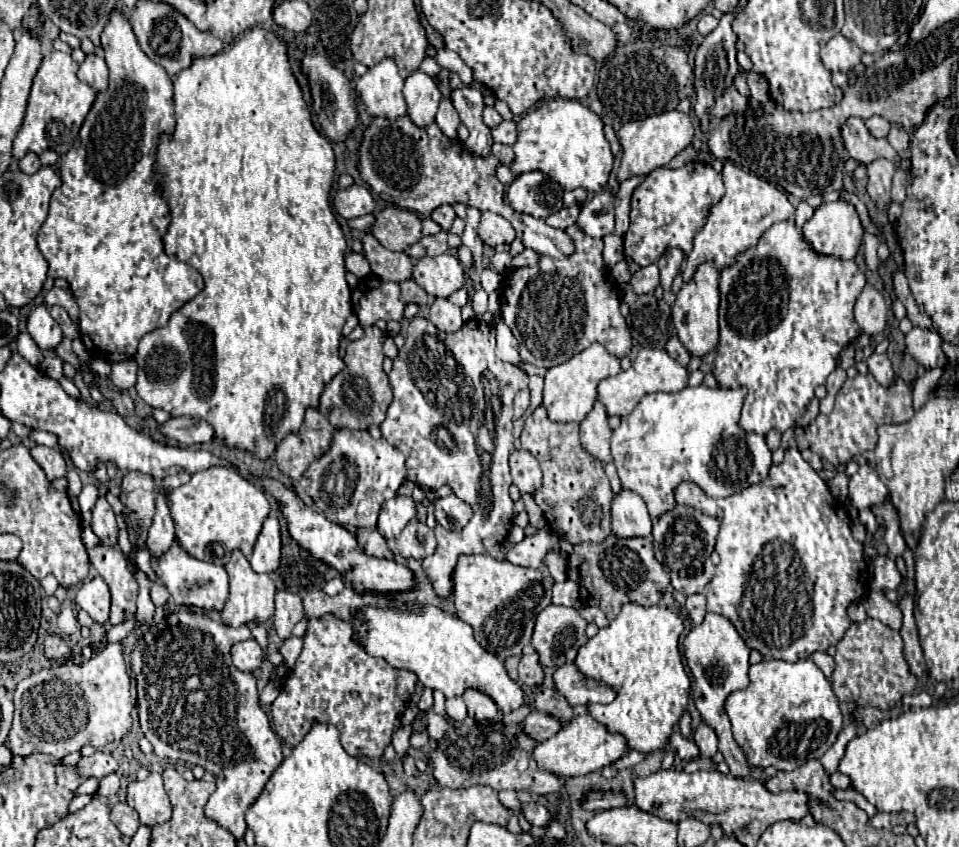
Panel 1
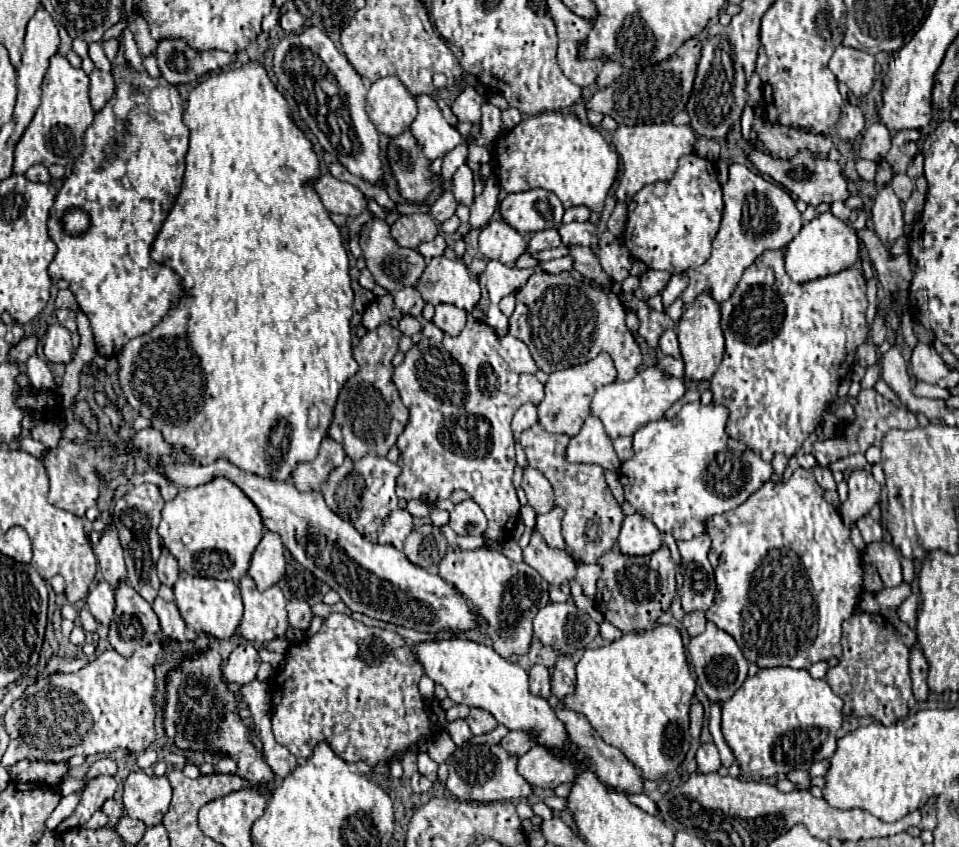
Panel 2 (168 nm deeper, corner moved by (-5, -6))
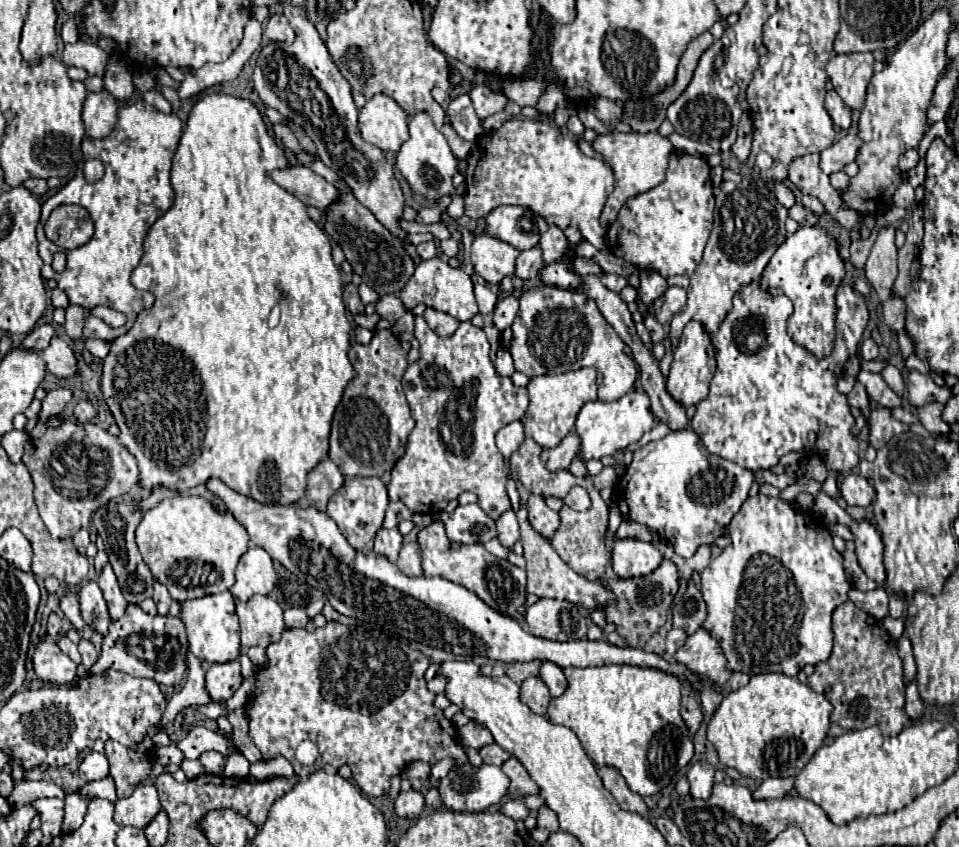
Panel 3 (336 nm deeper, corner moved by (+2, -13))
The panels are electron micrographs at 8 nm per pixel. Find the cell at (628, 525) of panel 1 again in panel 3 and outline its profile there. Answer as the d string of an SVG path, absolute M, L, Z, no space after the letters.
M616 539L612 547L612 571L620 579L646 577L662 559L662 553L652 543L636 539Z

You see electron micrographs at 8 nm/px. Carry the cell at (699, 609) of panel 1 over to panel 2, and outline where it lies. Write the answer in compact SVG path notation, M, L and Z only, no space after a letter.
M689 612L689 614L685 614L685 618L683 618L683 624L685 624L685 628L687 628L687 632L689 632L689 636L697 636L697 634L701 634L703 630L705 630L705 612Z

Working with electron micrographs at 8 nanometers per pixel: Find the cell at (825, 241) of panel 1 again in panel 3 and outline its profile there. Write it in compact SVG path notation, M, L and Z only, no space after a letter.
M804 225L794 235L788 235L786 241L776 249L760 279L762 291L770 295L784 293L794 303L794 313L788 317L788 335L794 343L812 351L820 359L830 355L836 341L834 293L844 275L844 261L840 259L834 239L828 235L828 231L818 225Z

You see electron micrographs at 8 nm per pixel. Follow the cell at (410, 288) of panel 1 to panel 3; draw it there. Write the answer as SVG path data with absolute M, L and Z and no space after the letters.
M384 295L376 303L376 313L382 319L388 319L390 323L396 323L406 313L406 309L404 309L404 305L400 305L400 299L396 295Z

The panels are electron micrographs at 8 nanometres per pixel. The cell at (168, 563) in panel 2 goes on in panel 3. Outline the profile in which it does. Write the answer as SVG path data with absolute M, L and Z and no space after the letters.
M154 583L154 603L158 607L158 615L168 615L168 609L170 609L170 603L172 603L172 597L168 593L168 589L164 589L164 585L160 583Z

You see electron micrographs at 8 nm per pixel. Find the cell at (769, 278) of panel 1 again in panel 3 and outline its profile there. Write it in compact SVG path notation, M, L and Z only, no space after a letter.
M758 281L744 285L734 295L734 307L720 325L718 333L712 335L712 347L716 353L716 373L710 381L710 393L696 405L692 429L700 435L704 447L722 459L738 463L744 469L758 471L774 467L782 455L800 451L812 457L824 457L830 471L850 471L858 465L858 439L852 435L856 425L848 397L838 395L836 383L842 377L842 367L850 355L856 353L860 337L868 323L868 309L864 297L850 285L840 285L836 291L836 347L830 357L816 359L810 351L796 345L786 333L786 319L792 315L792 303L788 297L772 297L764 293Z

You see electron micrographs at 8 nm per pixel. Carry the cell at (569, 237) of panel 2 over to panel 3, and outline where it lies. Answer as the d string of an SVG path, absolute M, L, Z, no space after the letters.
M550 225L548 231L540 237L540 249L542 249L542 259L544 263L552 263L558 261L566 249L568 249L568 239L564 237L562 229L558 229L556 225Z

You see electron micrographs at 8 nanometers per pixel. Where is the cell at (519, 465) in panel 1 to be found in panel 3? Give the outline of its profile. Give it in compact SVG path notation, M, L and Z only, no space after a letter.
M530 495L528 499L528 519L530 525L546 539L550 539L560 527L560 515L554 513L538 495Z

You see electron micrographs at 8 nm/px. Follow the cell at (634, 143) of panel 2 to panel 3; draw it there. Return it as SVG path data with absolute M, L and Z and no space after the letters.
M612 133L612 135L598 135L592 141L592 149L604 157L604 161L612 167L614 175L616 175L616 187L612 191L612 195L608 197L602 215L600 215L600 225L608 227L610 223L616 221L620 207L624 205L626 199L644 193L652 187L656 187L658 183L664 181L666 177L666 167L668 167L668 157L672 153L672 145L666 137L658 135L658 133Z

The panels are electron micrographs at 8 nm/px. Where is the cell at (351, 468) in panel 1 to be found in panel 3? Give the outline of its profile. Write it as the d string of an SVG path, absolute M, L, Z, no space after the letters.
M356 477L346 479L344 489L340 489L340 493L336 493L336 497L332 497L332 501L328 503L326 513L336 521L346 541L360 551L374 541L376 531L382 527L386 507L388 507L388 493L384 483L378 477Z

